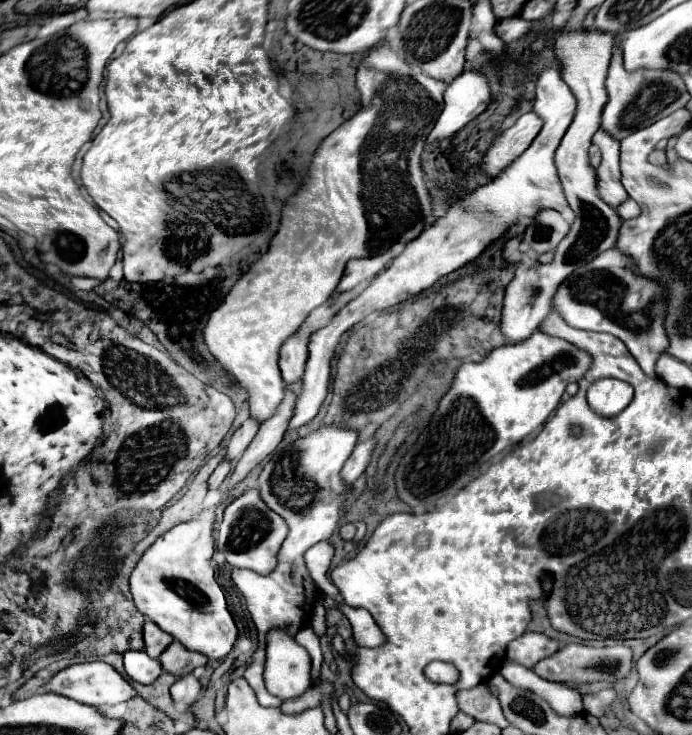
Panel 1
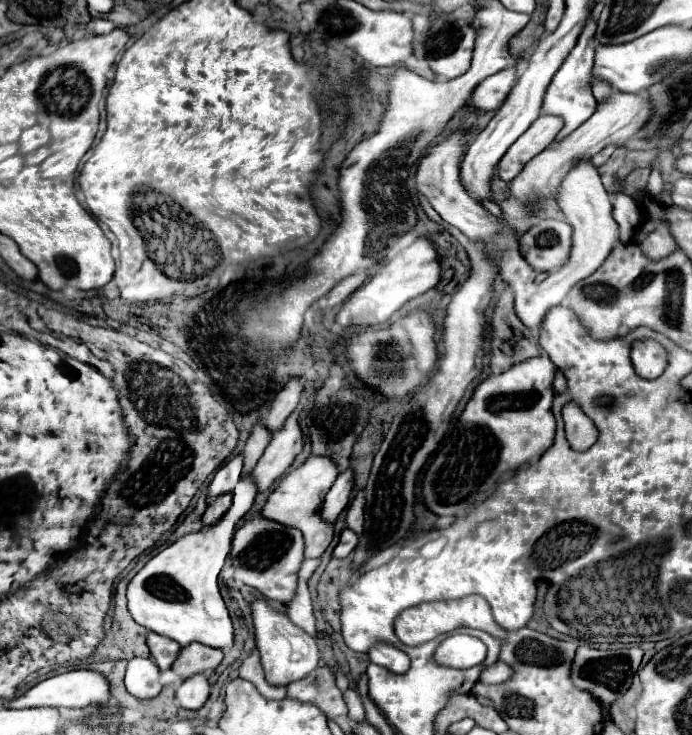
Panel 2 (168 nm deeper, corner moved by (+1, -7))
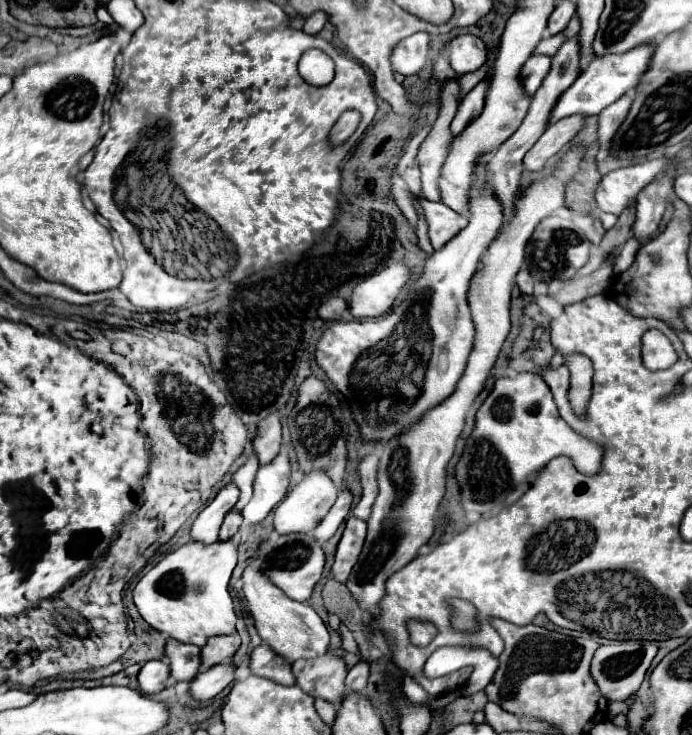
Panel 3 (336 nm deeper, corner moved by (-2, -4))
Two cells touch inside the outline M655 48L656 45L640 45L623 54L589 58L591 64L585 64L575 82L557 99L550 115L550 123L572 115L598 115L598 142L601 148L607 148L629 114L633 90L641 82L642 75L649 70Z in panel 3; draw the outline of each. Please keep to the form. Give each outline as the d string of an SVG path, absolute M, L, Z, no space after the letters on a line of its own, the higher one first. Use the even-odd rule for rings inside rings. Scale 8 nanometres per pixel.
M640 45L635 49L627 50L623 54L604 55L604 57L592 57L577 75L575 82L560 95L550 115L550 123L558 122L572 115L598 115L609 104L616 102L625 93L633 92L642 75L649 70L650 59L653 57L656 45Z
M633 92L625 93L609 107L598 114L598 142L601 148L607 148L617 134L633 103Z

